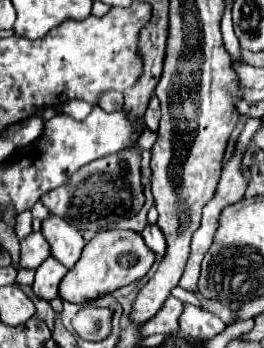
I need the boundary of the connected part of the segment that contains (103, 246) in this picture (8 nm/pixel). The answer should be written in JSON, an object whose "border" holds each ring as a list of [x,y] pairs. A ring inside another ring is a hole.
{"border":[[[104,230],[96,234],[82,250],[80,260],[68,274],[64,276],[60,284],[60,298],[74,304],[84,304],[90,300],[96,300],[98,296],[112,294],[114,290],[140,280],[152,266],[154,252],[146,248],[142,236],[132,230]]]}

